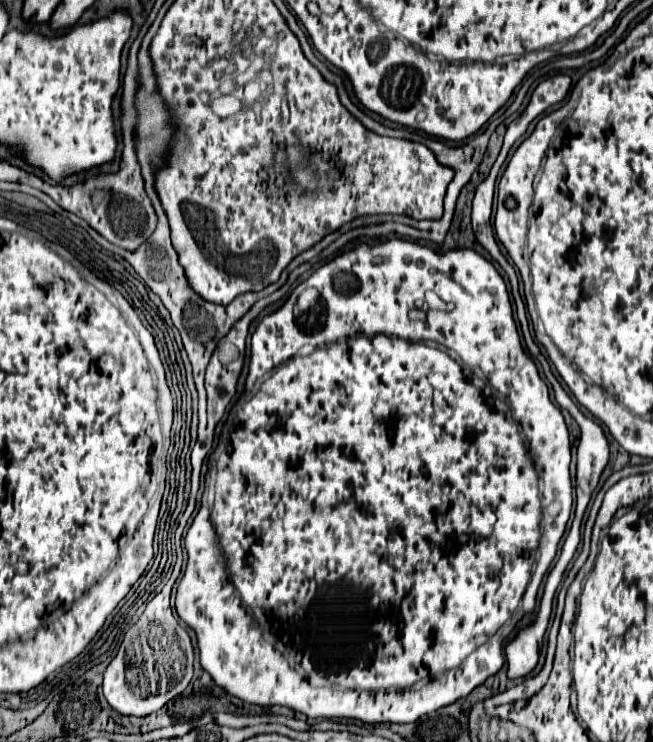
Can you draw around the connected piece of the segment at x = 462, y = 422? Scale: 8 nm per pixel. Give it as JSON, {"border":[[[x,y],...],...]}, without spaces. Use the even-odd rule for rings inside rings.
{"border":[[[394,238],[394,240],[386,240],[386,242],[380,242],[376,246],[358,246],[356,250],[348,252],[348,254],[342,254],[338,258],[334,258],[332,262],[324,264],[322,268],[318,268],[306,282],[302,282],[292,294],[290,298],[284,302],[284,306],[266,316],[256,332],[252,334],[252,352],[250,352],[250,372],[245,383],[245,393],[252,391],[255,385],[262,376],[268,376],[260,390],[240,408],[238,412],[238,418],[234,420],[234,430],[232,430],[232,438],[230,438],[230,444],[226,448],[224,454],[220,454],[218,458],[218,480],[216,480],[216,500],[214,500],[214,508],[212,508],[212,520],[210,520],[210,504],[206,502],[206,498],[202,500],[202,506],[190,526],[190,530],[186,532],[186,550],[188,550],[188,564],[186,564],[186,570],[184,570],[184,576],[178,584],[178,590],[176,590],[176,612],[178,616],[190,626],[194,628],[196,632],[196,638],[198,638],[198,650],[200,650],[200,664],[202,668],[214,678],[214,682],[222,688],[226,688],[232,696],[248,702],[248,704],[260,704],[260,706],[288,706],[296,712],[302,712],[311,719],[350,719],[350,720],[362,720],[362,722],[368,722],[368,724],[382,724],[382,722],[398,722],[398,724],[408,724],[408,722],[416,722],[420,716],[426,716],[442,706],[448,706],[452,702],[456,702],[458,698],[464,698],[468,696],[478,684],[482,684],[488,676],[494,676],[502,664],[504,664],[504,654],[502,654],[502,640],[507,638],[509,634],[517,628],[519,622],[526,614],[532,613],[536,608],[536,597],[540,587],[540,580],[542,576],[546,574],[552,558],[556,556],[556,548],[558,548],[558,542],[564,534],[564,526],[568,522],[568,516],[570,516],[570,508],[572,508],[572,482],[570,482],[570,442],[568,442],[568,428],[564,424],[564,416],[560,412],[558,406],[554,406],[550,402],[550,396],[548,396],[548,386],[540,380],[538,376],[538,370],[536,370],[536,364],[534,360],[522,350],[522,342],[520,342],[520,336],[518,336],[518,328],[516,328],[516,322],[514,322],[514,316],[512,316],[512,304],[510,304],[510,298],[508,298],[508,292],[506,292],[506,284],[502,280],[502,276],[496,272],[494,264],[488,262],[484,256],[476,254],[474,250],[450,250],[450,252],[434,252],[432,248],[426,248],[426,246],[420,246],[416,242],[408,242],[408,240],[400,240],[400,238]],[[432,290],[436,292],[444,302],[452,302],[454,304],[454,310],[446,316],[446,327],[443,328],[442,333],[446,332],[446,338],[430,338],[430,330],[428,330],[428,322],[426,322],[426,316],[422,314],[422,308],[416,308],[416,300],[424,300],[424,294]],[[426,340],[434,340],[442,346],[446,346],[447,349],[440,348],[434,344],[426,342]],[[304,346],[312,346],[314,352],[310,356],[296,356],[300,352],[300,348]],[[472,368],[478,368],[482,378],[480,376],[474,376],[472,374]],[[502,398],[506,400],[508,406],[504,406]],[[536,470],[544,470],[544,486],[546,486],[546,516],[542,518],[542,496],[538,492],[538,472]],[[420,680],[428,680],[422,688],[414,690],[412,686]]]}

